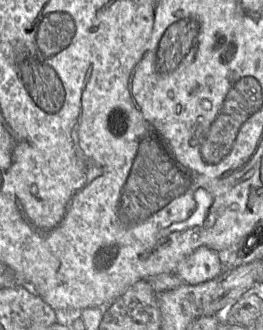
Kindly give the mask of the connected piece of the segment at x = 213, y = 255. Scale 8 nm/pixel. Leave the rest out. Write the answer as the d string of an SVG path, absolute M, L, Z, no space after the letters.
M198 247L181 261L176 274L187 284L198 285L213 280L223 272L218 252L207 247Z

